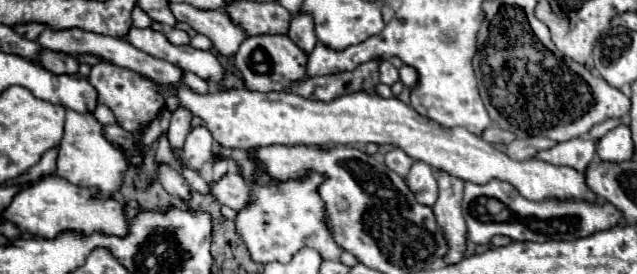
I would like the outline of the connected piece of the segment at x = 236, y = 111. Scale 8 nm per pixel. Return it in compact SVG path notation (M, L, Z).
M166 86L162 88L162 94L168 96L174 92L180 98L180 106L186 106L194 116L200 116L204 120L204 126L210 130L214 140L224 148L240 148L250 150L258 146L272 146L272 144L284 144L284 146L364 146L368 142L376 144L392 144L402 148L408 156L414 160L422 160L430 164L434 170L446 170L454 174L456 178L462 178L466 182L488 182L490 178L504 180L512 184L524 198L542 202L542 200L584 200L584 202L596 202L598 196L588 188L586 176L574 168L568 166L554 166L540 158L530 158L524 162L508 158L502 150L494 148L492 144L480 140L476 134L462 130L462 128L444 128L438 122L420 116L410 104L404 104L400 98L390 96L382 98L380 94L368 94L368 92L354 92L346 96L338 96L330 102L314 102L298 96L296 92L254 92L248 88L242 90L214 90L210 94L196 94L188 86Z

